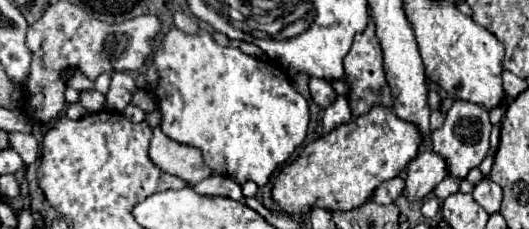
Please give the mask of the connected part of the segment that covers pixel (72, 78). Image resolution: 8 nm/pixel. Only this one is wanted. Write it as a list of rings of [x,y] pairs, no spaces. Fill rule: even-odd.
[[[68,70],[66,84],[72,86],[74,90],[92,90],[94,88],[94,82],[90,78],[86,78],[80,70]]]

